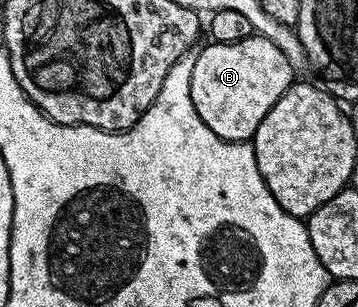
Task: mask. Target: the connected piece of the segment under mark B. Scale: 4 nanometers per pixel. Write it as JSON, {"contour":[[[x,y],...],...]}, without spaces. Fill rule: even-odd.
{"contour":[[[254,36],[247,40],[239,40],[235,44],[219,44],[213,42],[209,46],[200,47],[201,55],[193,58],[193,71],[191,72],[191,100],[195,104],[195,112],[219,136],[228,142],[249,142],[253,133],[259,128],[263,116],[271,112],[274,104],[287,92],[287,88],[295,81],[295,71],[287,56],[271,40]]]}

